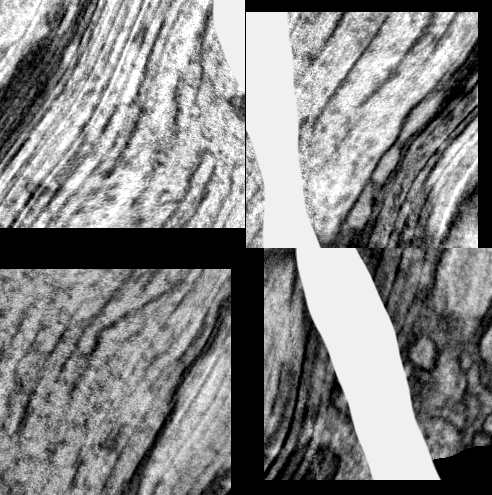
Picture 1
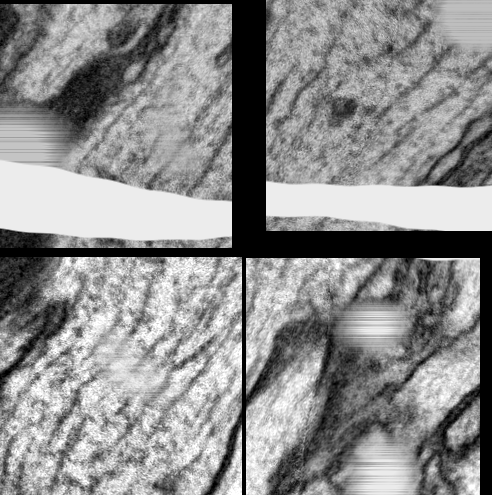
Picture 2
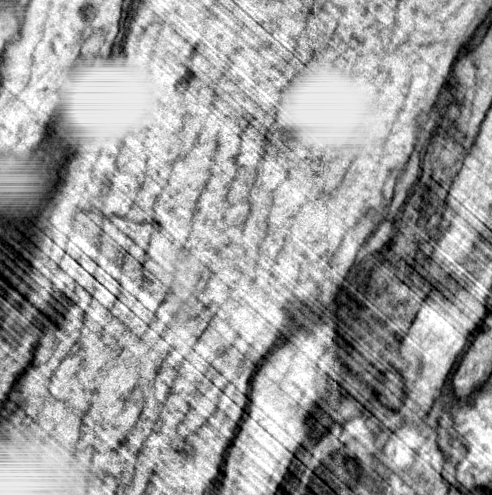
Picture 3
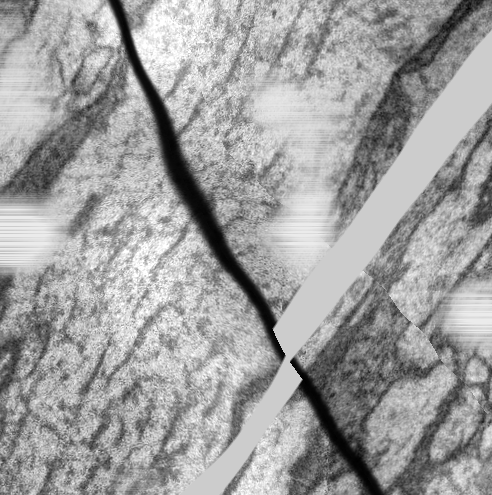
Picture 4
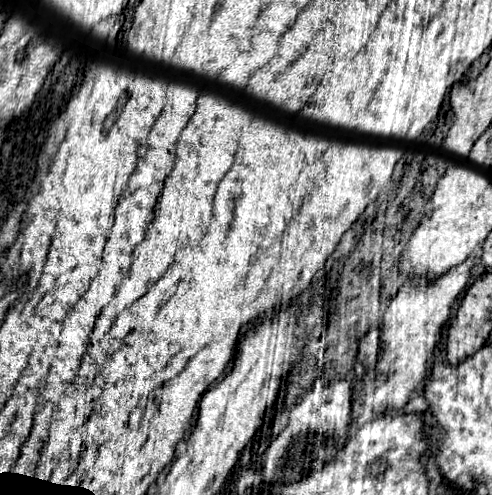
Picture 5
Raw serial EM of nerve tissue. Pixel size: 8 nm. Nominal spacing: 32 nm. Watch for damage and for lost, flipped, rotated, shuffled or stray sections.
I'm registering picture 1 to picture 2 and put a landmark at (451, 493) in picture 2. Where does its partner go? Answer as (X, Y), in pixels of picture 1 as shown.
(491, 400)

